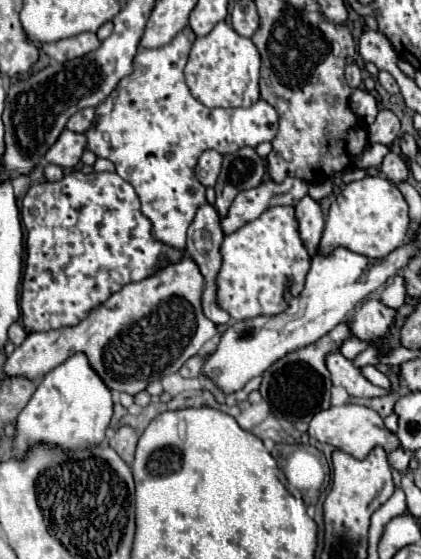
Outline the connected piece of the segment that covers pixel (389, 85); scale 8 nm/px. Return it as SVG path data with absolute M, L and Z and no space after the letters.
M380 72L380 74L378 74L378 82L382 84L382 88L384 88L388 94L398 94L398 92L400 92L396 80L394 80L388 72Z

